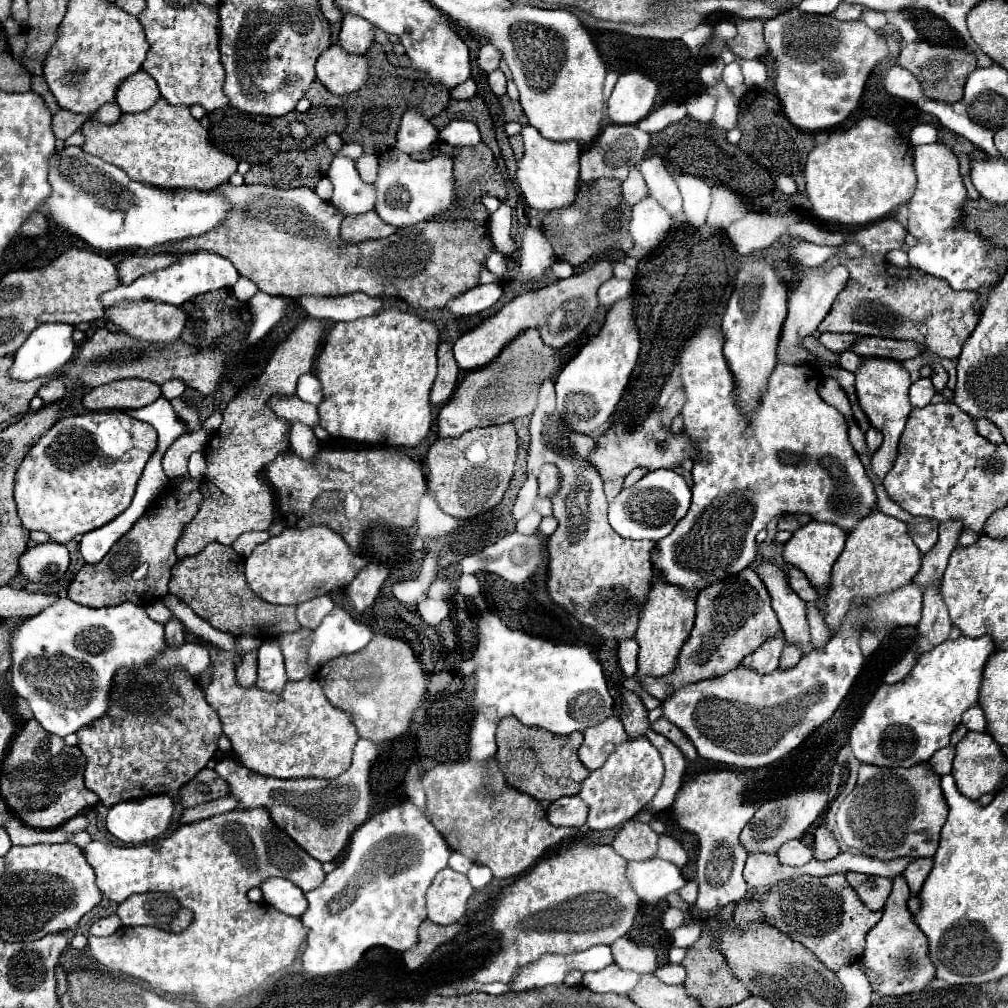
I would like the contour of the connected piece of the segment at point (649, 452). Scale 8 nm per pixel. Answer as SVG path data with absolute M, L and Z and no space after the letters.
M651 413L635 429L629 429L623 423L611 425L605 431L605 435L601 435L597 441L597 449L593 451L593 465L597 465L597 469L601 469L603 481L611 481L615 477L629 475L635 467L647 467L649 471L675 469L687 457L693 457L693 447L689 445L689 437L673 435L671 431L667 431L661 425L657 413Z

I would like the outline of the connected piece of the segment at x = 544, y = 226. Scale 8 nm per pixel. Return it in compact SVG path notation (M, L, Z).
M597 179L593 183L581 183L577 201L569 209L555 209L553 213L531 211L531 217L541 221L541 231L549 237L549 243L555 249L555 257L573 267L583 265L595 253L609 249L629 249L627 243L627 221L629 211L625 201L621 201L621 183L615 179Z

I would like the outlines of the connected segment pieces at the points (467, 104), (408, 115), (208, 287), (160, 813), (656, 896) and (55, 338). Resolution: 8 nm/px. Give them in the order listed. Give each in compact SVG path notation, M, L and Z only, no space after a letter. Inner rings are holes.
M475 95L467 101L457 101L457 99L451 99L447 109L443 109L437 117L433 117L433 125L437 129L443 129L449 121L455 121L455 119L467 119L467 121L473 121L479 131L481 131L481 137L483 137L483 143L495 153L495 159L499 163L503 163L503 157L501 157L501 151L497 147L497 141L495 141L495 131L493 131L493 121L491 121L491 115L489 115L489 109L485 105L485 101L481 99L481 95Z
M415 109L405 111L405 117L401 119L401 129L397 133L397 145L383 157L389 157L393 153L419 153L429 149L431 137L439 137L439 131Z
M195 251L195 253L183 253L175 265L171 265L163 271L139 277L135 283L131 283L131 287L119 285L117 289L111 289L101 301L105 301L105 309L109 309L109 305L115 305L121 299L141 299L141 297L165 301L171 305L181 305L181 303L193 299L195 295L201 295L201 293L207 293L213 289L221 289L221 287L233 287L237 283L237 279L239 279L239 271L225 257L221 257L217 253L209 253L209 251Z
M165 793L123 801L109 809L107 829L125 843L141 845L167 831L173 811L173 797Z
M665 859L629 861L629 881L645 903L657 903L687 883L681 869Z
M65 323L39 325L15 353L11 377L17 381L31 381L61 369L75 351L73 331L75 327Z

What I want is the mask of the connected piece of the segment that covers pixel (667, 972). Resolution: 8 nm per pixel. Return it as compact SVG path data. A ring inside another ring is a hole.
M669 963L659 967L655 975L666 984L679 985L684 983L686 971L680 964Z

